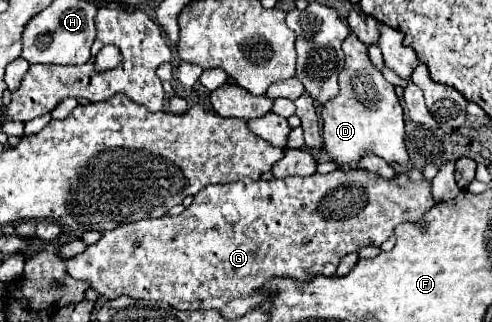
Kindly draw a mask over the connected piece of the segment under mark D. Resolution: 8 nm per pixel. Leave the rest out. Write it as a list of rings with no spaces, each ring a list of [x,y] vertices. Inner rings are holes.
[[[352,32],[342,46],[346,66],[340,72],[340,94],[322,108],[324,150],[334,162],[340,164],[340,168],[356,168],[362,152],[372,152],[384,158],[388,164],[404,166],[408,162],[408,152],[404,146],[404,118],[394,86],[374,68],[368,58],[366,44],[362,44]]]

